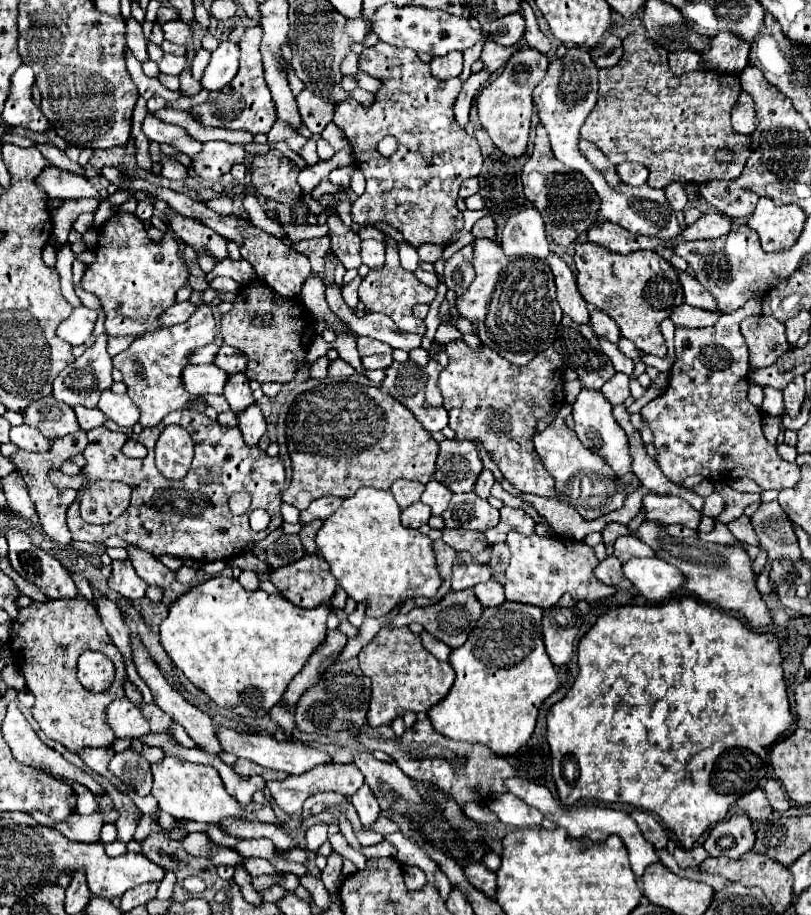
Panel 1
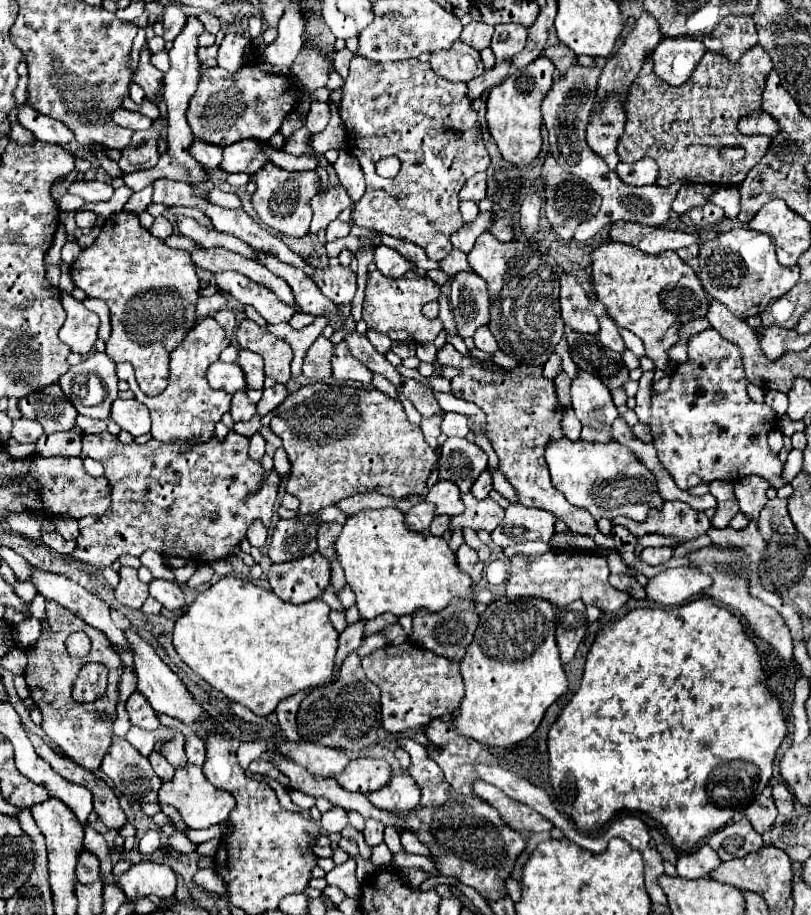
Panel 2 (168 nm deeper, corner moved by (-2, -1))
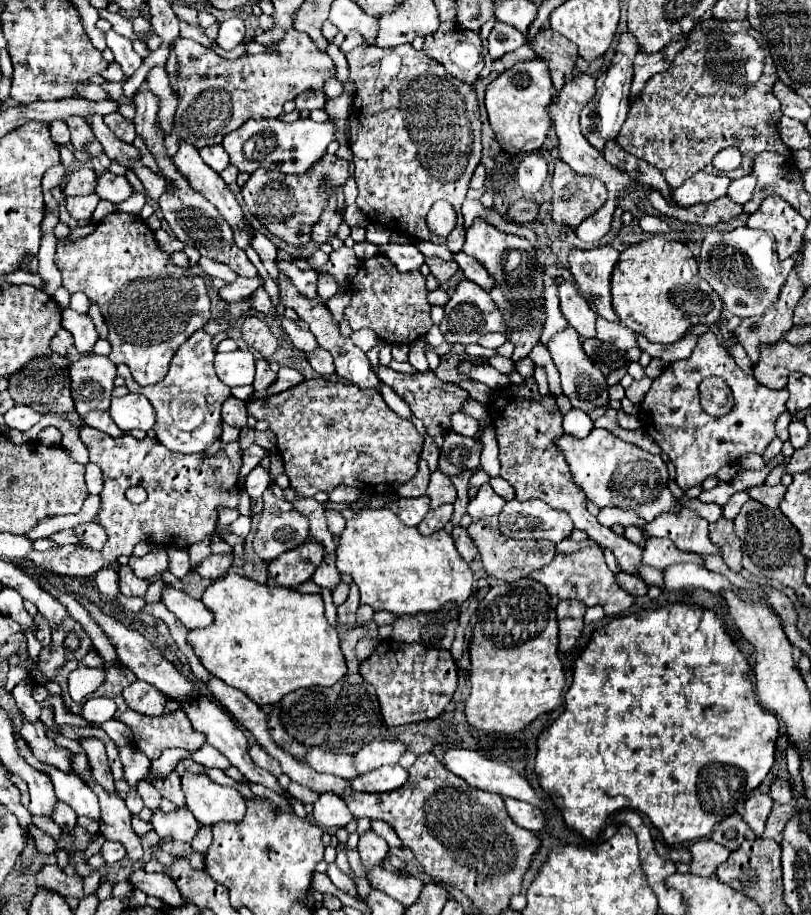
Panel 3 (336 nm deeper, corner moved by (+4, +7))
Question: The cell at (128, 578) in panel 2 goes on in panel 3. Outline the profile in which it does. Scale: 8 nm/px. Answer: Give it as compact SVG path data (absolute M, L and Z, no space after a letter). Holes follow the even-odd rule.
M119 566L119 588L121 588L121 594L125 594L125 596L143 596L153 580L155 578L139 580L133 574L131 566Z

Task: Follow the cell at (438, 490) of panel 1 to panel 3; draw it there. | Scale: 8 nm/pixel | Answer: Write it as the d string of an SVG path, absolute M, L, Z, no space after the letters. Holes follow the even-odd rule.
M435 470L431 474L427 496L431 498L431 508L439 508L441 504L453 504L457 498L457 492L455 492L455 486L451 484L449 476Z

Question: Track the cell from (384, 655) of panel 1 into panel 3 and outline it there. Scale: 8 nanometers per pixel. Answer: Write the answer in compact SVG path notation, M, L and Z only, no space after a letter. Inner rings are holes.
M383 640L373 656L361 664L361 676L365 682L369 682L379 698L381 714L387 726L401 726L401 724L413 724L423 722L429 718L437 718L453 700L453 692L457 690L457 664L449 650L437 650L437 648L425 648L421 644L403 644L393 640Z

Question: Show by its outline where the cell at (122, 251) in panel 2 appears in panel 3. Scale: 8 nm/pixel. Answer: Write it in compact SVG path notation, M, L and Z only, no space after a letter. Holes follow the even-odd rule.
M113 212L97 224L93 234L79 240L57 240L55 264L63 274L63 286L71 294L83 292L99 306L109 326L107 340L113 346L109 360L113 364L127 364L135 382L141 386L163 380L177 348L211 318L211 298L205 280L189 280L181 268L173 266L169 254L157 246L149 226L131 214Z

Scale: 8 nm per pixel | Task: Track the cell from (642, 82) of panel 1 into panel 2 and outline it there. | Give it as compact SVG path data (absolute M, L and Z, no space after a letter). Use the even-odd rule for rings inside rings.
M757 44L753 46L747 54L743 54L743 58L737 64L727 62L723 56L713 54L713 52L705 52L705 56L701 58L701 62L697 64L697 68L693 70L693 76L681 84L681 86L671 86L665 80L657 78L651 66L651 54L645 58L641 72L635 78L635 84L629 86L629 92L625 94L625 130L619 136L617 142L617 154L621 162L637 162L645 156L653 158L659 166L659 178L657 184L659 186L669 186L675 180L691 180L695 184L713 184L713 186L739 186L743 182L743 178L747 176L747 172L763 158L763 154L769 148L769 140L767 136L741 136L737 130L737 120L751 112L751 110L759 110L759 96L763 92L763 78L773 70L771 58L767 56L767 52ZM725 146L743 146L745 148L745 158L741 162L733 162L727 164L719 158L719 150Z

